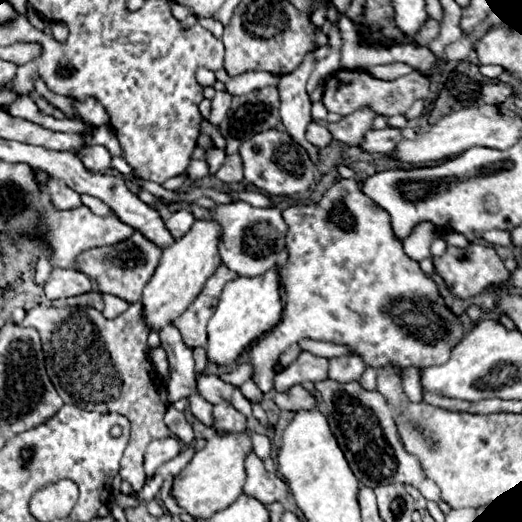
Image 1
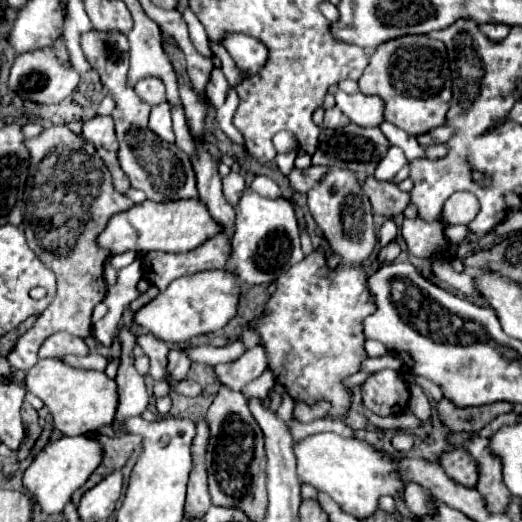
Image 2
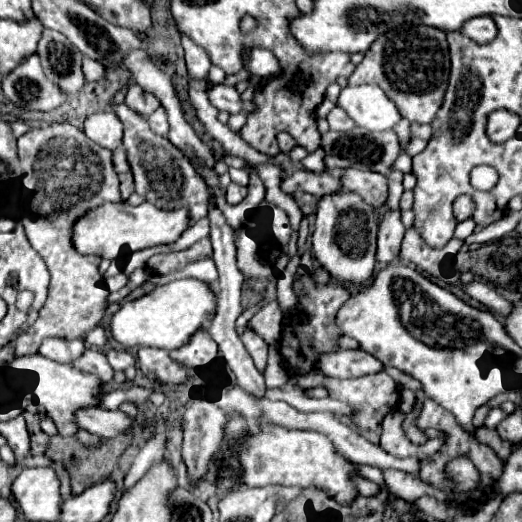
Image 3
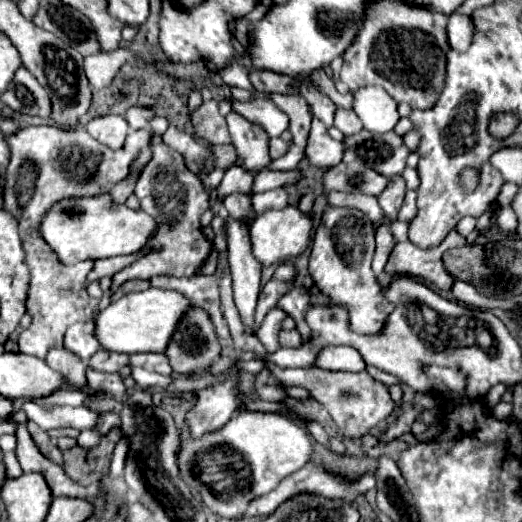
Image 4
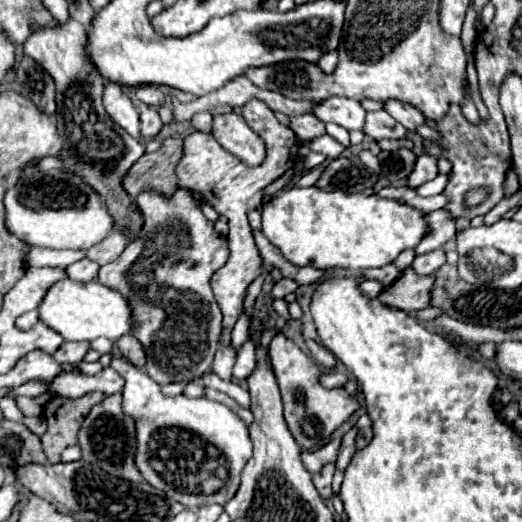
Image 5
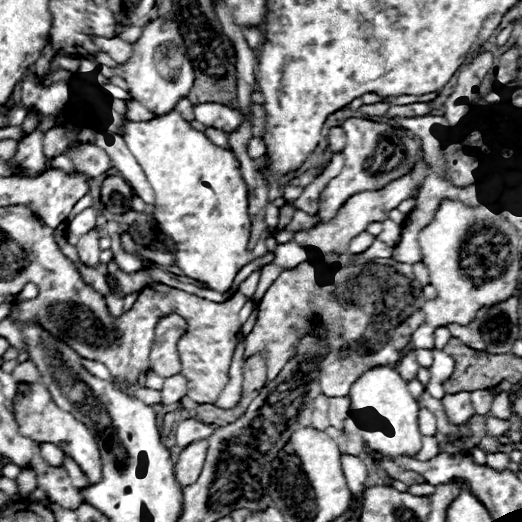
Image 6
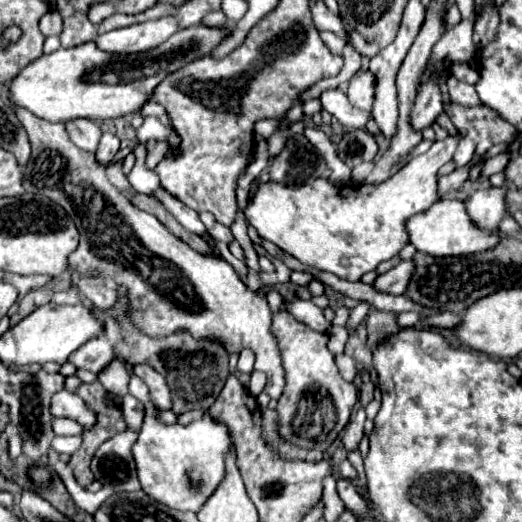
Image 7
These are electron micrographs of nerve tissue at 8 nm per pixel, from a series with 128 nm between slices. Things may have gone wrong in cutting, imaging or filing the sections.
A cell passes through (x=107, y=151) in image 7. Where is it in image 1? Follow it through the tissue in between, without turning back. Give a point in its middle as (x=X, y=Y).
(x=62, y=196)

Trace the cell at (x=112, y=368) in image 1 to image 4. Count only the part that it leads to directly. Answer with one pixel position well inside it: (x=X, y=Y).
(x=46, y=165)

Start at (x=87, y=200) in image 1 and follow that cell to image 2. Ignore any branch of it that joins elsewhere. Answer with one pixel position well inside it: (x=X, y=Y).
(x=184, y=139)

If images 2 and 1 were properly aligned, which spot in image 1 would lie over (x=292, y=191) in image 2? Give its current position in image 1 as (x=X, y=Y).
(x=234, y=186)

